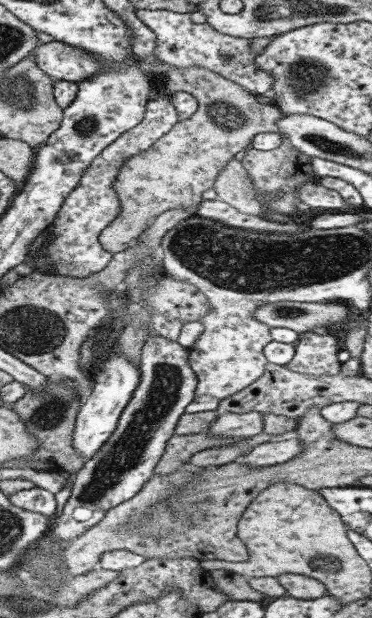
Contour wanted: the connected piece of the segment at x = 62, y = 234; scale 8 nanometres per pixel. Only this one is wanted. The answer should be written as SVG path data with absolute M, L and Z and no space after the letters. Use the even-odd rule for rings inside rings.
M164 93L163 96L148 101L144 118L139 125L122 133L89 164L77 187L64 199L52 222L48 259L52 265L56 265L57 275L86 278L100 272L113 259L113 254L102 248L98 237L120 212L120 201L114 188L118 171L130 157L151 149L177 123L178 111L170 102L169 93Z

